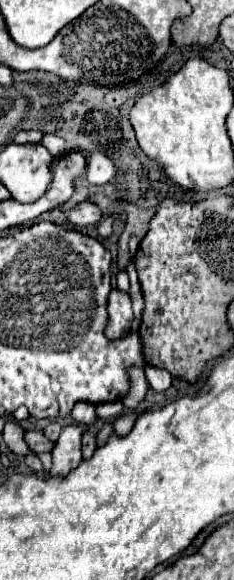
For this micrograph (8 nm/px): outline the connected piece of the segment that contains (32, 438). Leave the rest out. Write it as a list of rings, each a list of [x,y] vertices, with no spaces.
[[[28,431],[26,433],[26,443],[28,443],[28,447],[34,451],[34,453],[44,453],[44,451],[52,451],[54,449],[54,441],[50,441],[50,439],[46,439],[40,431]]]

